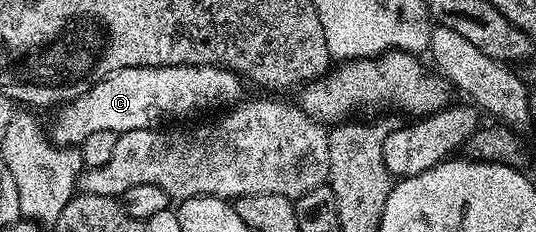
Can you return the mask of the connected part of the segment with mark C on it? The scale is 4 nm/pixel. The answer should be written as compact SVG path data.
M196 65L195 67L133 67L120 69L99 81L88 93L59 106L54 119L52 139L64 148L77 148L96 129L116 132L158 127L165 119L182 121L185 115L210 111L221 103L234 105L243 98L244 80L227 67Z

